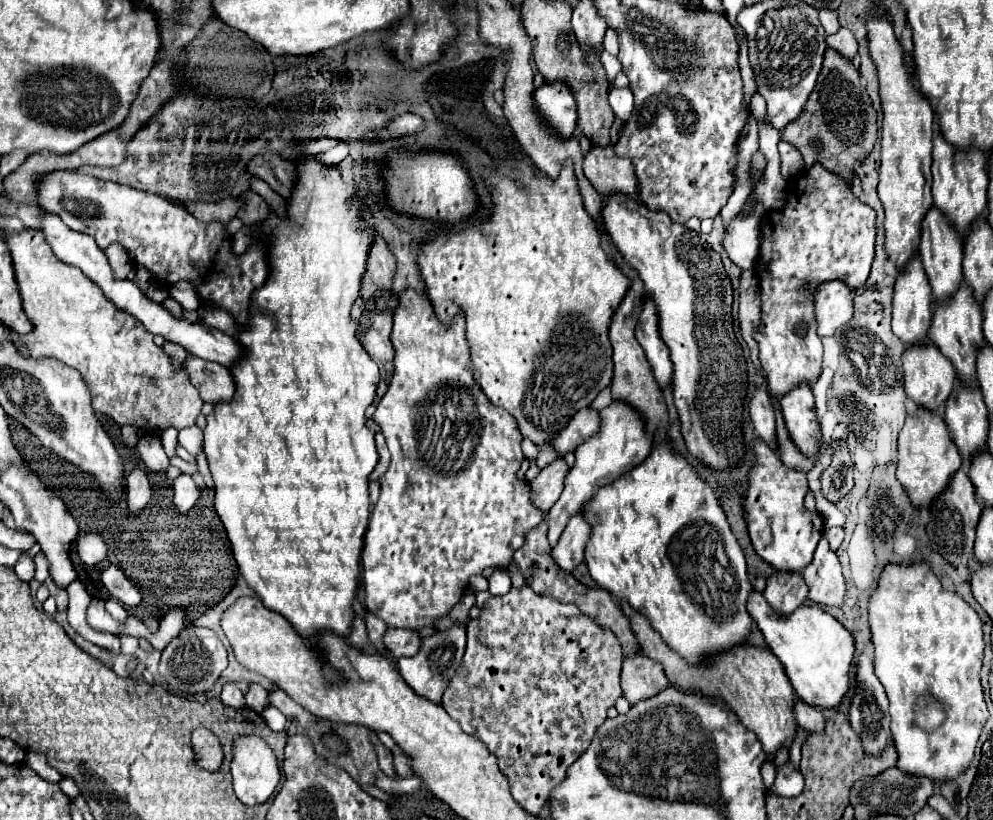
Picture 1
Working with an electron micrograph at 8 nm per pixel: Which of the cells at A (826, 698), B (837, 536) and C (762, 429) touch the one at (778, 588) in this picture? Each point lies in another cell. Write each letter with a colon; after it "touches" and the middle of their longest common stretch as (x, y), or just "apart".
A: touches (778, 611)
B: apart
C: apart

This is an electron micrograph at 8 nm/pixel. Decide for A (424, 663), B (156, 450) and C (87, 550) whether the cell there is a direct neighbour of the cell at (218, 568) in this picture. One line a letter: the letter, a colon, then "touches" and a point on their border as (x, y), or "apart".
A: apart
B: touches (154, 470)
C: touches (103, 541)

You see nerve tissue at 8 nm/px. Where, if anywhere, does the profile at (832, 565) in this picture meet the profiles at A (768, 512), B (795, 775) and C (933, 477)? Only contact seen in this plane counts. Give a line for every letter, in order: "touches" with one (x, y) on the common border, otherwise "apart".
A: touches (813, 553)
B: apart
C: apart

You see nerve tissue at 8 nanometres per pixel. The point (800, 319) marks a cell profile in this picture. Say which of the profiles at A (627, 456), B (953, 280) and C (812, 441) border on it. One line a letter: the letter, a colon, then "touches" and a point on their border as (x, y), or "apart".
A: apart
B: apart
C: touches (794, 387)

